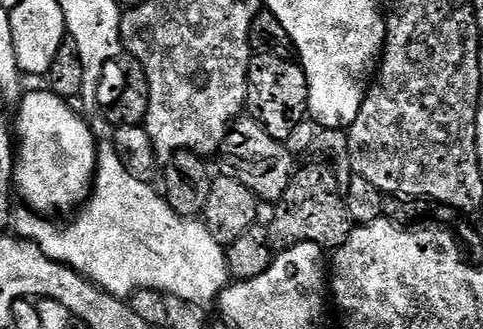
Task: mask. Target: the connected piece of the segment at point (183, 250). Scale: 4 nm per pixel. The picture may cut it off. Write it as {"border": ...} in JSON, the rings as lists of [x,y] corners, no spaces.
{"border":[[[107,140],[96,147],[96,169],[92,189],[78,211],[77,221],[59,229],[43,246],[48,259],[70,267],[115,298],[130,299],[139,290],[175,295],[185,301],[210,307],[227,288],[230,274],[222,243],[199,218],[184,218],[172,210],[165,196],[143,182],[122,159],[114,143]]]}

